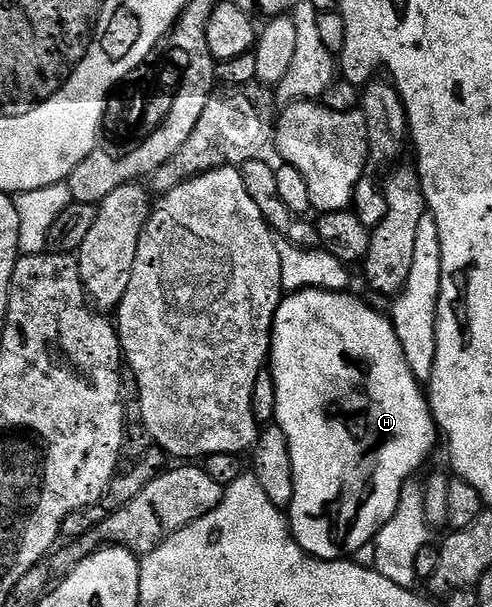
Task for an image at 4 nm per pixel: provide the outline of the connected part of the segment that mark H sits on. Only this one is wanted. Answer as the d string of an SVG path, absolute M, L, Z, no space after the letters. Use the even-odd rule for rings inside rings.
M303 289L301 293L287 294L281 300L278 311L276 312L276 318L272 324L272 348L270 350L270 372L274 379L274 385L276 387L276 419L275 424L279 425L280 430L286 435L286 439L290 443L290 463L292 464L292 470L294 471L294 499L292 504L288 506L286 510L286 516L288 518L289 525L292 526L292 537L304 548L304 552L316 557L320 561L339 561L341 558L348 559L358 551L360 547L370 544L374 541L377 533L382 531L383 525L387 521L395 516L396 509L399 506L400 496L404 490L405 485L409 481L413 480L415 469L420 469L424 465L424 460L432 453L432 448L436 445L436 437L438 441L438 426L436 420L432 418L432 408L428 405L428 399L425 390L422 388L421 382L417 381L414 371L410 371L410 363L406 363L406 355L404 354L404 348L402 343L398 339L396 334L396 328L392 326L391 316L379 313L376 309L371 309L364 301L359 301L356 297L351 297L351 292L345 291L343 293L330 293L325 289Z

